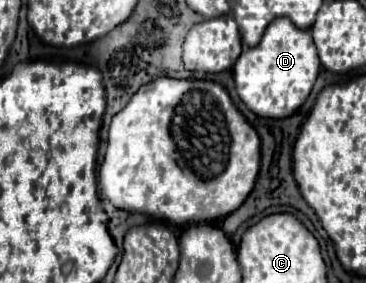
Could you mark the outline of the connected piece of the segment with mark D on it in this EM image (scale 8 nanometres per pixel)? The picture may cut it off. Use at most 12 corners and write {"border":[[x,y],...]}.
{"border":[[276,17],[234,65],[240,99],[282,119],[320,73],[310,29]]}

